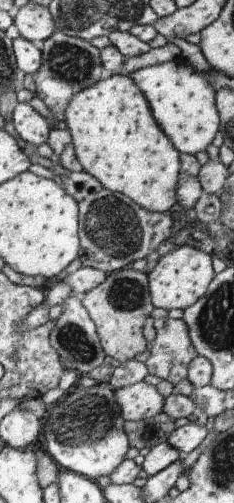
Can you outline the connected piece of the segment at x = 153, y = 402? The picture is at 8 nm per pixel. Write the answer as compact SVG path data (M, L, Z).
M140 381L118 390L113 390L114 401L118 405L124 421L139 421L155 417L161 413L164 398L157 387Z

